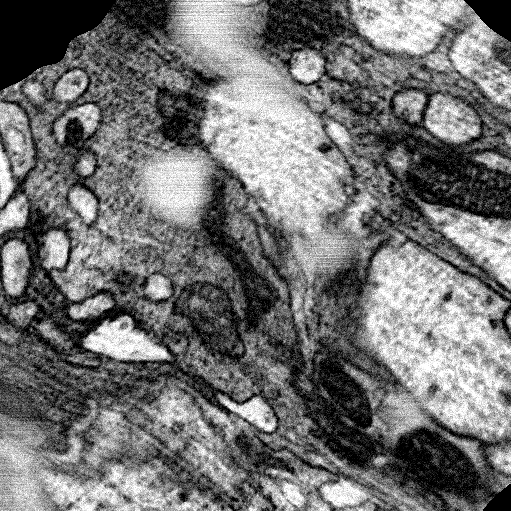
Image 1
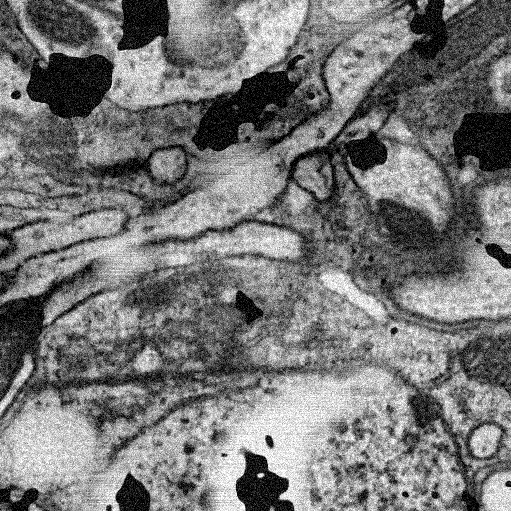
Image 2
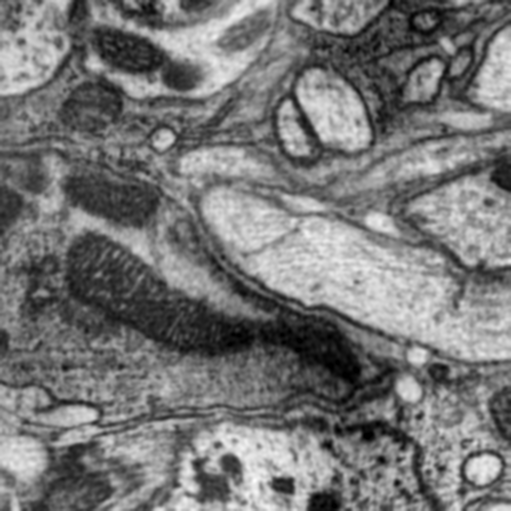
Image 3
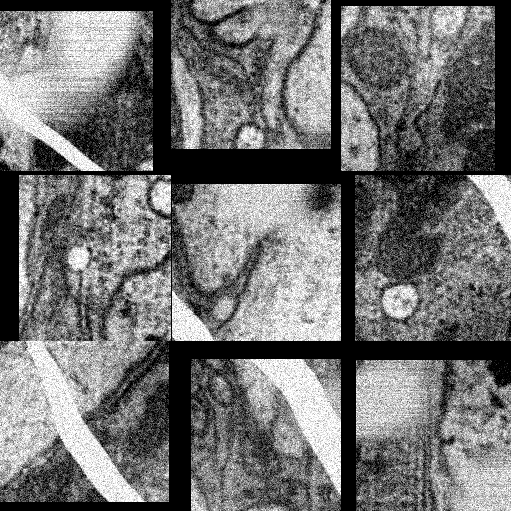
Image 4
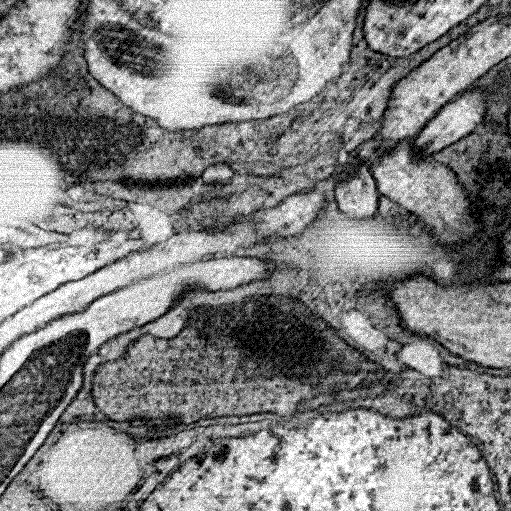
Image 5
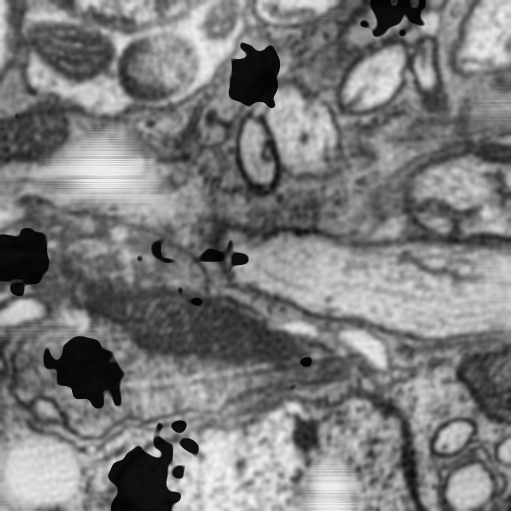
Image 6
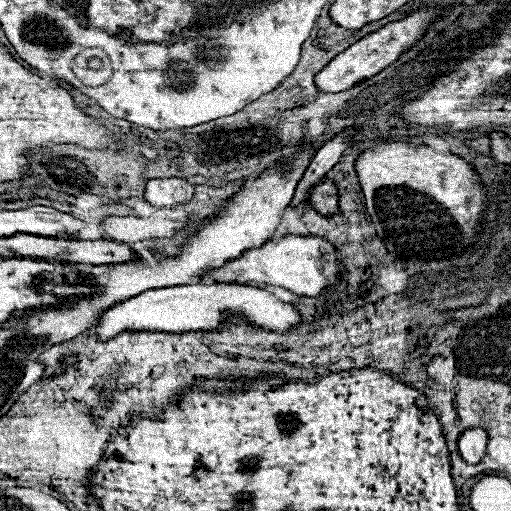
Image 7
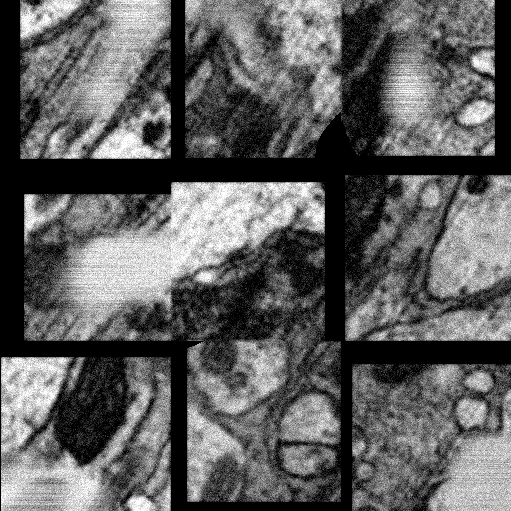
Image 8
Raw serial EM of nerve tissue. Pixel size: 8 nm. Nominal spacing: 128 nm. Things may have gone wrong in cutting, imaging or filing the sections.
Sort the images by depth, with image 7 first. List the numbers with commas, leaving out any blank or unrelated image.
7, 2, 5, 6, 3, 4, 8, 1

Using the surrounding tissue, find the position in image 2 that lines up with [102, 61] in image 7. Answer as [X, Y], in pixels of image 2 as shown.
[109, 50]

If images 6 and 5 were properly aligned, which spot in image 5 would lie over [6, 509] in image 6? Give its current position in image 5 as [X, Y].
[47, 501]

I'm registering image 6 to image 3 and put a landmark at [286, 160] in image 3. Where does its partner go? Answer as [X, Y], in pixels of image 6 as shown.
[246, 162]

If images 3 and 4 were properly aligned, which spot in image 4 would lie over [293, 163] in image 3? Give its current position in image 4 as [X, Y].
[296, 21]

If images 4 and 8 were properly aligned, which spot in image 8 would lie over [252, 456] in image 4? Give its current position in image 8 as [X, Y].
[358, 193]

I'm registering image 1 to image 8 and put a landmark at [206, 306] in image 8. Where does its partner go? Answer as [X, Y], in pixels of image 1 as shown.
[214, 205]

